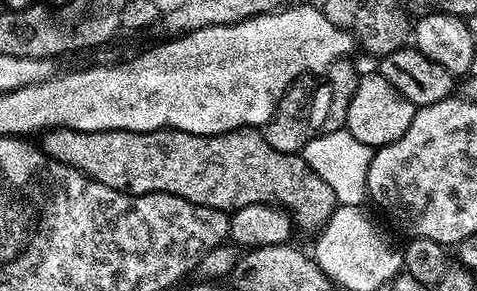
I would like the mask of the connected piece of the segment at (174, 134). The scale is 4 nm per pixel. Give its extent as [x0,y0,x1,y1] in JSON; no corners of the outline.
[39,128,338,231]

